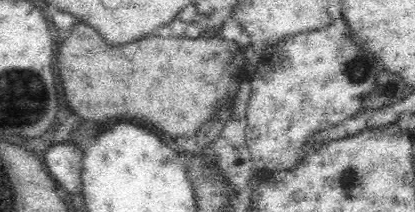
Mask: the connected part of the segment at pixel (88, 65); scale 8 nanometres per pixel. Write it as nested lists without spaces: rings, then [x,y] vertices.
[[[79,22],[73,26],[71,36],[59,48],[57,68],[67,104],[81,118],[101,124],[123,116],[145,120],[179,144],[182,138],[187,140],[197,136],[201,125],[216,117],[225,104],[227,107],[233,104],[241,82],[241,78],[237,81],[237,76],[246,66],[244,52],[245,47],[214,35],[201,35],[197,38],[173,37],[171,40],[155,36],[143,38],[135,44],[131,42],[125,46],[107,46],[105,40],[91,26]]]

